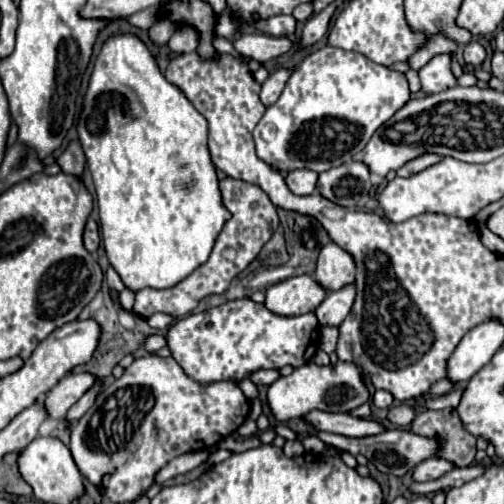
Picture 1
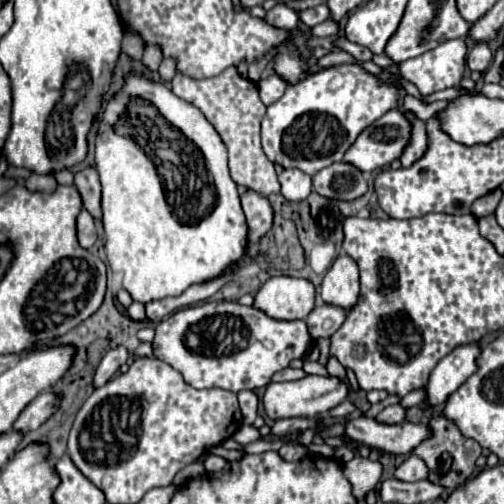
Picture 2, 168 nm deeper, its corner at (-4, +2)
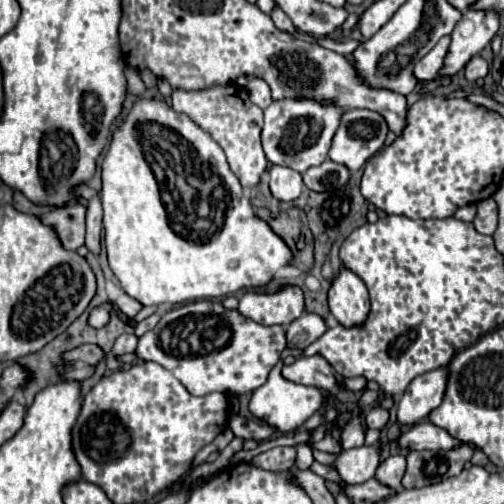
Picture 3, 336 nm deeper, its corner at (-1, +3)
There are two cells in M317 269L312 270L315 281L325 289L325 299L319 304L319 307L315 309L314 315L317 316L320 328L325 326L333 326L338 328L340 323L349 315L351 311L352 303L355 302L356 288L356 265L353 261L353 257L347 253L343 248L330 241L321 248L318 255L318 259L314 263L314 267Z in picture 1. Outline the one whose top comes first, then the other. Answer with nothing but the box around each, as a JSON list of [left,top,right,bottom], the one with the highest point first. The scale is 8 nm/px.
[[312,241,356,292],[314,284,355,328]]

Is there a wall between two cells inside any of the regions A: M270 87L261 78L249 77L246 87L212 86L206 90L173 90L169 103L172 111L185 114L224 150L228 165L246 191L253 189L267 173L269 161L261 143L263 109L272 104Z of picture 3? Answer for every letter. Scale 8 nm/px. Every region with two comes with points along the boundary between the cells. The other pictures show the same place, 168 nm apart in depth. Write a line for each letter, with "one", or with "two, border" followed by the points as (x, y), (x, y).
A: two, border (244, 88), (249, 99), (262, 109)

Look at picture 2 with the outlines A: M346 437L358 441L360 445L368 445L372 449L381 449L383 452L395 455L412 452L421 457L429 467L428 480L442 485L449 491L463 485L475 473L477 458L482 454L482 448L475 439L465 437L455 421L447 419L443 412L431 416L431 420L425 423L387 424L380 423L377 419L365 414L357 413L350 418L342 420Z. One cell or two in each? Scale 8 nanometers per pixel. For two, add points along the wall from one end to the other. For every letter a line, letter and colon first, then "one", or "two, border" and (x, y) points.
A: two, border (427, 423), (430, 434), (421, 440), (412, 449), (412, 452)

